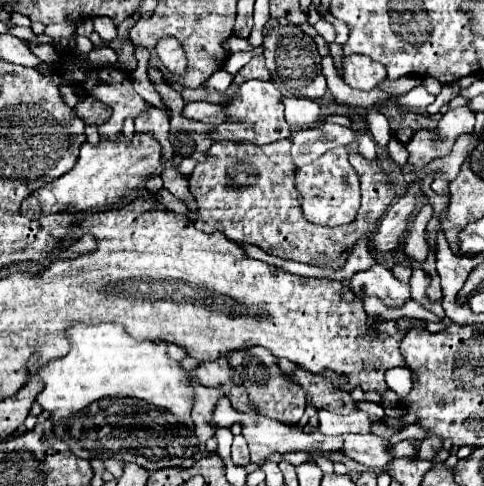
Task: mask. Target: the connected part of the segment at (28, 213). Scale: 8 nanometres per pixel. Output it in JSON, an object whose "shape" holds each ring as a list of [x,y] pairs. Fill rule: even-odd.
{"shape":[[[134,134],[132,144],[128,144],[122,136],[118,142],[106,142],[100,140],[98,146],[90,146],[88,142],[80,148],[78,160],[74,168],[50,184],[34,190],[28,198],[24,198],[20,214],[26,218],[42,218],[48,214],[64,212],[68,208],[74,208],[76,212],[90,212],[94,208],[110,208],[114,204],[120,204],[126,194],[138,188],[146,176],[152,176],[160,168],[160,146],[154,142],[152,136],[146,134]]]}

